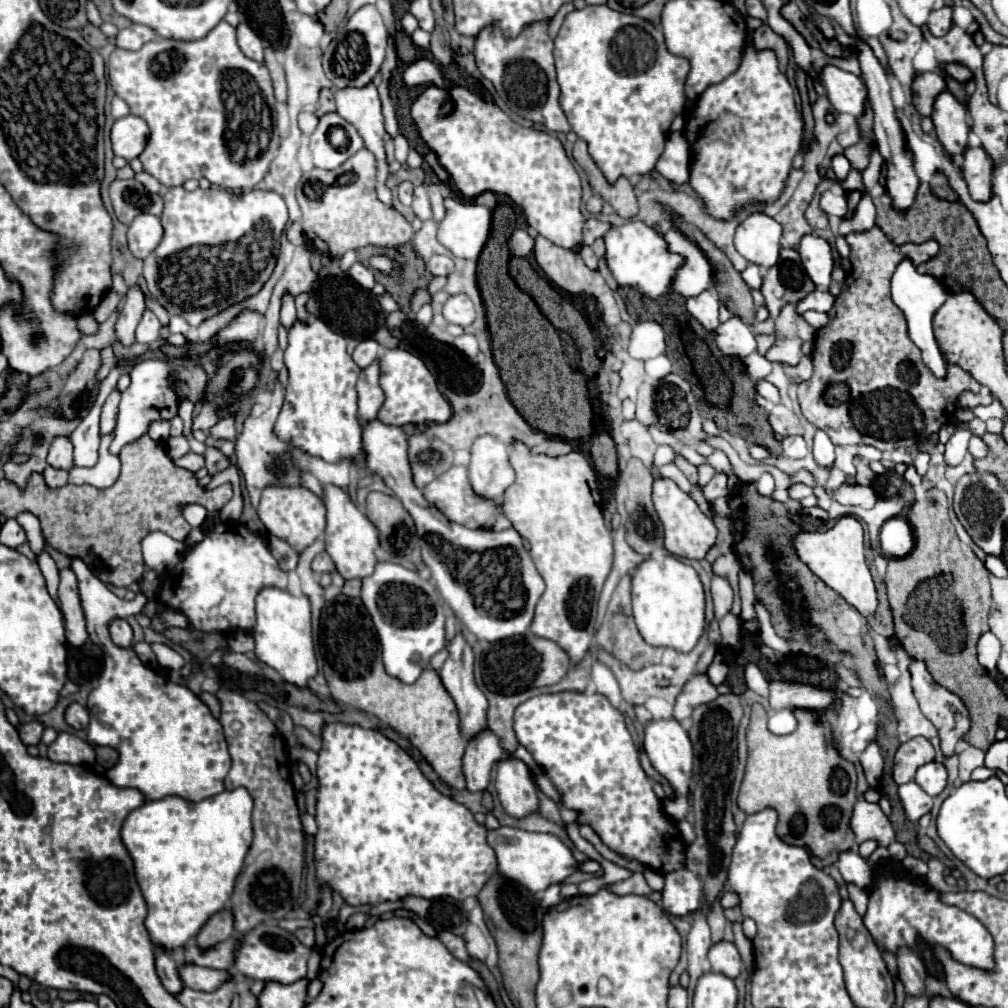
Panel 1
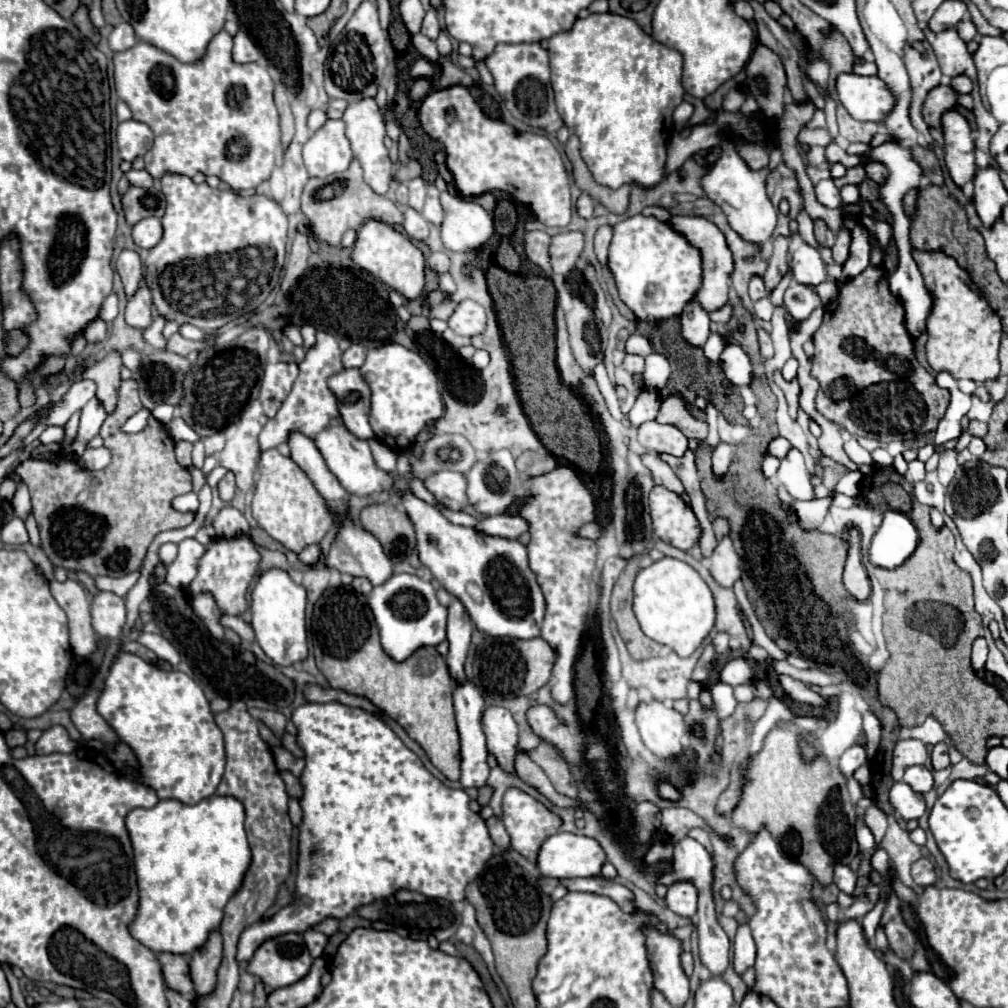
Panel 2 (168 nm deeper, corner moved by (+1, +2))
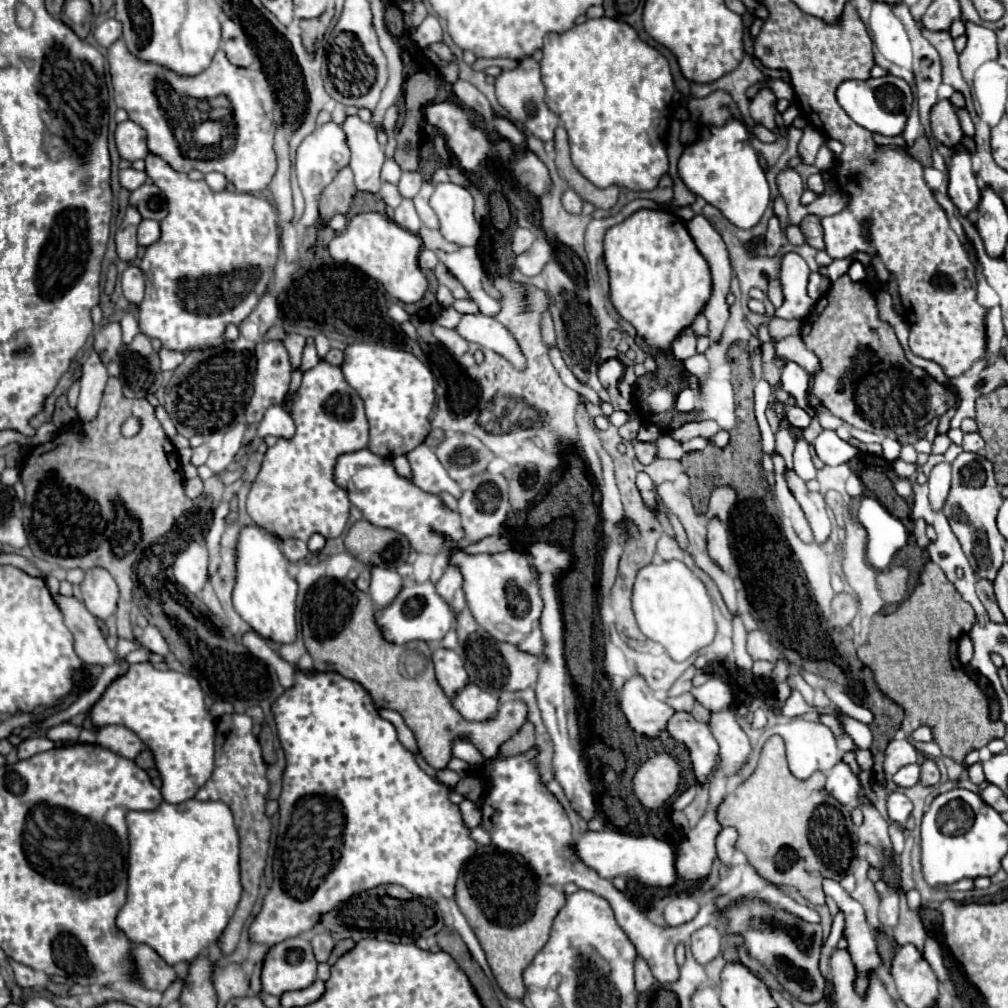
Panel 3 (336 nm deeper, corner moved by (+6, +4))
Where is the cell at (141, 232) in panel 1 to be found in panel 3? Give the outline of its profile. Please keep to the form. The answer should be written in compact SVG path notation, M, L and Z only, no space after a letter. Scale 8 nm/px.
M143 220L137 230L137 238L141 246L149 246L159 240L159 222L157 220Z

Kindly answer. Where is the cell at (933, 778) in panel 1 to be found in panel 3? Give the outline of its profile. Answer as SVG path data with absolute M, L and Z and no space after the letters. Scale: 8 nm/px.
M907 764L903 766L891 780L899 786L899 788L911 788L919 782L919 764Z

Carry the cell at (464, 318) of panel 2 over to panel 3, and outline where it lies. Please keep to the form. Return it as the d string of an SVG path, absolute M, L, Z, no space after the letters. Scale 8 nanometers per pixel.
M481 312L463 314L455 332L459 336L463 336L465 340L479 344L481 348L491 348L491 350L503 354L507 360L513 362L513 366L525 368L525 358L521 356L521 350L517 348L517 342L507 332L507 328L501 326L495 318L485 316Z

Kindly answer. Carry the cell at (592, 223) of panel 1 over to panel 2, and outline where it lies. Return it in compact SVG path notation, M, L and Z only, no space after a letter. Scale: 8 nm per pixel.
M566 232L566 234L552 236L550 266L552 266L554 280L562 280L562 278L570 276L580 252L582 252L582 246L584 246L584 236L580 232Z

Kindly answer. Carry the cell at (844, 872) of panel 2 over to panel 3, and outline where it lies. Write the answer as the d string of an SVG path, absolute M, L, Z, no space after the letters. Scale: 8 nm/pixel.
M825 878L823 890L827 896L831 896L839 910L845 914L845 930L843 936L849 942L849 954L853 956L853 962L857 964L857 992L865 992L867 984L867 972L877 970L881 964L881 958L877 954L877 942L873 938L873 932L865 920L865 912L857 900L853 900L843 886L837 880Z

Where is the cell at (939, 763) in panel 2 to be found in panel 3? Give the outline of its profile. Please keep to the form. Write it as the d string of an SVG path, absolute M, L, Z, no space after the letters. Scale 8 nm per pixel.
M927 758L921 766L921 784L927 784L927 786L933 786L939 782L939 768L937 768L937 762Z

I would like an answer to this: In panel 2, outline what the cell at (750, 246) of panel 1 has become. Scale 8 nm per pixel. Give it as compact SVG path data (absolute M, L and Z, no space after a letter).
M724 138L720 144L720 154L712 166L706 168L706 174L700 178L700 186L704 188L706 196L722 208L726 214L732 230L736 230L746 242L764 244L776 226L778 210L772 206L768 192L766 192L766 176L768 170L752 170L736 152L736 142L732 138Z

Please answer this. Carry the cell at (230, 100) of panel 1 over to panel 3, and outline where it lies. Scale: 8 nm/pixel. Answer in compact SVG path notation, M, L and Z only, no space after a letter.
M117 40L109 48L107 60L115 90L115 104L127 110L129 120L145 128L147 146L151 154L163 158L177 172L221 172L229 180L229 184L235 186L237 192L259 192L269 186L277 168L273 152L275 94L261 70L235 66L227 60L223 50L217 50L207 70L195 76L183 76L161 64L139 60L129 52L123 40Z

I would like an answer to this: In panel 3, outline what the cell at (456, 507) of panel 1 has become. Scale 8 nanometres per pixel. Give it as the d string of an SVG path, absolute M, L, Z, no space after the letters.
M419 444L415 450L411 450L407 454L407 458L409 458L411 470L413 470L415 486L419 486L421 490L425 490L429 494L449 492L455 498L461 496L459 484L445 472L445 468L441 466L441 462L437 460L435 452L429 446Z

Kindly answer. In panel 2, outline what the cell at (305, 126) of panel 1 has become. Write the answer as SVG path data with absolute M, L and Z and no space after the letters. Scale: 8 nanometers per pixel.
M314 110L314 112L308 116L308 126L310 126L310 130L318 130L318 128L324 126L326 120L328 120L328 116L326 116L324 110Z

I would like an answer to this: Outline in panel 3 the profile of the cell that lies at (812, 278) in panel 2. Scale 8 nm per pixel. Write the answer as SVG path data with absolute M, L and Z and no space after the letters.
M787 252L783 256L779 280L783 284L785 302L783 302L781 308L775 310L775 314L779 318L805 320L811 314L815 302L807 296L807 280L809 280L809 274L811 274L811 270L809 270L807 262L799 254Z

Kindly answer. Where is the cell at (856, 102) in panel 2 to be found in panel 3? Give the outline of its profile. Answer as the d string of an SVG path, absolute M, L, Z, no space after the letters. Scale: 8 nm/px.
M883 76L883 78L867 78L867 80L845 80L837 88L837 102L847 112L847 116L859 126L871 132L879 132L883 136L897 136L901 134L905 120L911 112L913 94L905 80L897 76Z

